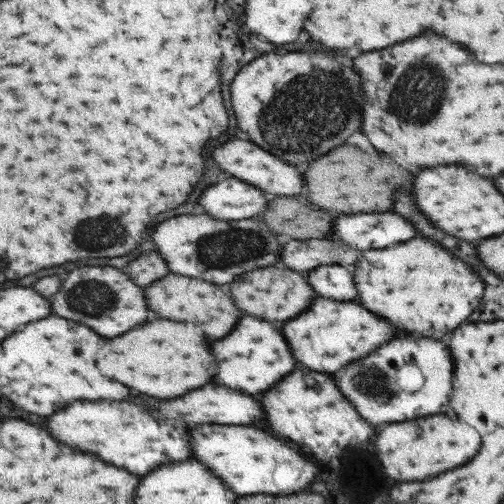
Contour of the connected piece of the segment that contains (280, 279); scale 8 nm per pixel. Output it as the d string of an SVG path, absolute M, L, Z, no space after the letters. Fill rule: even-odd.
M266 266L246 272L234 279L228 285L230 294L234 296L234 302L238 308L242 308L246 314L260 316L264 320L290 320L306 312L306 306L312 304L317 297L314 287L306 282L306 272L290 270L290 267L283 268ZM290 292L292 292L292 310L290 310Z

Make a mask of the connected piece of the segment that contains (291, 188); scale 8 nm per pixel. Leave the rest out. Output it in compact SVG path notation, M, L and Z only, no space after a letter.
M232 140L226 142L222 148L216 148L212 152L212 158L226 170L230 176L242 179L246 183L256 185L264 193L272 196L294 197L303 195L304 175L302 166L288 163L274 153L266 149L258 148L254 142L244 142L244 140Z

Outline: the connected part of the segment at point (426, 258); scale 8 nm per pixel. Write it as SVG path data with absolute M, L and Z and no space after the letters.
M421 236L390 247L362 251L351 268L358 289L354 301L366 305L366 309L374 308L374 312L396 326L428 338L440 338L468 322L466 318L480 306L486 288L472 266L460 258L456 260L440 242Z

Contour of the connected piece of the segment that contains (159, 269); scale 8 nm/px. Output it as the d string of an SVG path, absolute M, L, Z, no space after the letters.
M155 250L128 262L123 270L130 275L134 283L144 288L170 273L168 263L164 262L166 259Z

